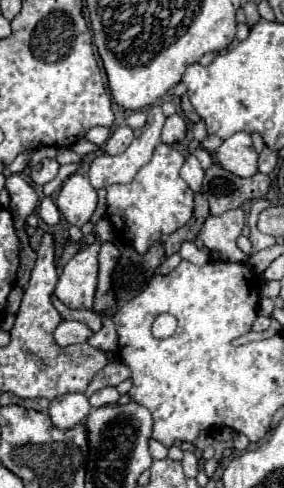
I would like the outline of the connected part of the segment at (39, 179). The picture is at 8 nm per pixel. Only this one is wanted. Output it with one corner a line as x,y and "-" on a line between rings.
42,160
38,166
34,166
34,168
32,168
30,178
32,178
32,182
34,182
34,184
44,186
46,182
50,182
50,180
54,180
54,178
56,178
58,168
60,168
60,164
58,164
56,160

